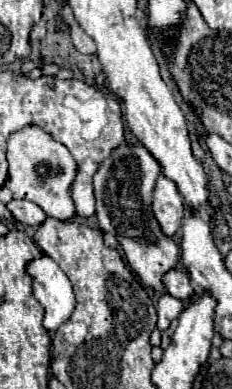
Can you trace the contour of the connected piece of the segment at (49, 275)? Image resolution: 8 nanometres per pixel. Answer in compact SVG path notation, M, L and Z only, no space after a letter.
M48 255L28 263L28 275L34 279L34 297L44 307L44 329L56 331L74 311L76 299L66 273Z

